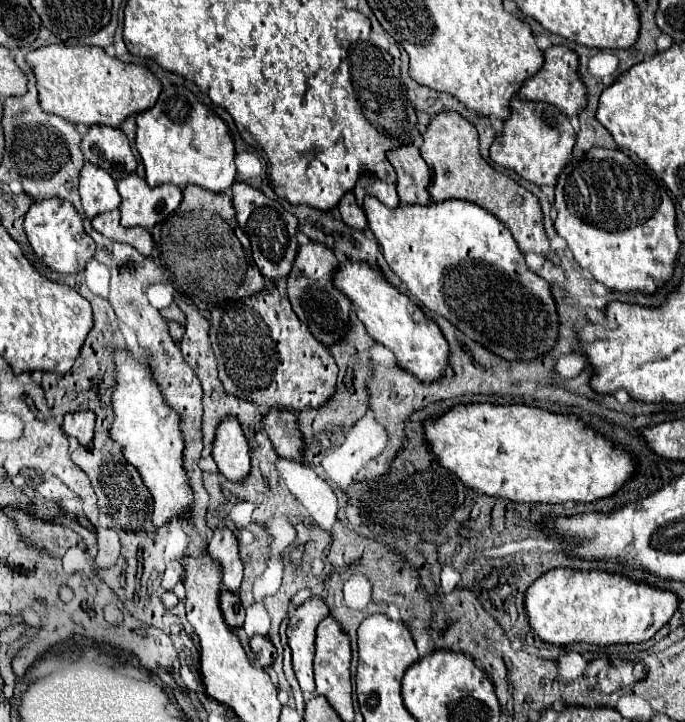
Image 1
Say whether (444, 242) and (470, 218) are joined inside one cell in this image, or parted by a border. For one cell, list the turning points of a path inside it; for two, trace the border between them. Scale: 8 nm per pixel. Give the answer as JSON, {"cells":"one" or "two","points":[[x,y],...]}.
{"cells":"one","points":[[451,225]]}

